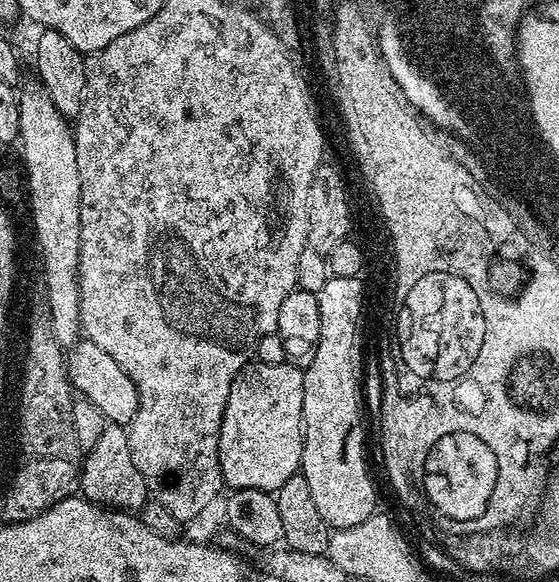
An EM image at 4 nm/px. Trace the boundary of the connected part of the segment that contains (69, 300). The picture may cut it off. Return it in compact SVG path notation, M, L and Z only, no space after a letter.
M31 78L23 88L17 89L18 109L20 110L20 130L18 140L22 144L21 167L24 169L24 184L28 189L30 216L34 219L34 236L42 251L42 272L46 275L44 287L47 306L50 308L52 330L56 342L70 346L79 339L82 332L80 316L80 294L78 293L78 259L80 258L80 170L76 166L76 146L71 121L56 110L56 102L48 94L41 80Z

